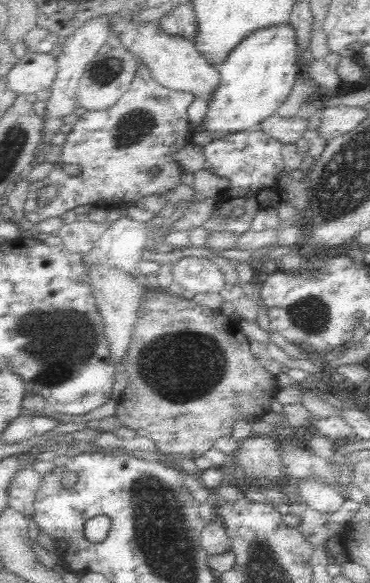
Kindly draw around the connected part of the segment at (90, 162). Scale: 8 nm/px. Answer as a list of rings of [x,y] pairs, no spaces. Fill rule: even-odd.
[[[138,59],[129,89],[112,108],[85,112],[66,127],[66,139],[58,160],[52,163],[47,176],[29,186],[23,208],[24,220],[36,225],[42,220],[62,217],[68,210],[82,204],[95,205],[103,200],[105,205],[120,207],[127,201],[168,194],[182,180],[184,170],[174,152],[191,143],[192,130],[187,113],[194,99],[190,92],[164,88],[154,79],[150,68]],[[62,164],[79,164],[82,173],[66,175]],[[152,166],[160,167],[158,176],[150,176]],[[44,186],[54,186],[56,194],[42,203],[38,200],[38,190]]]

